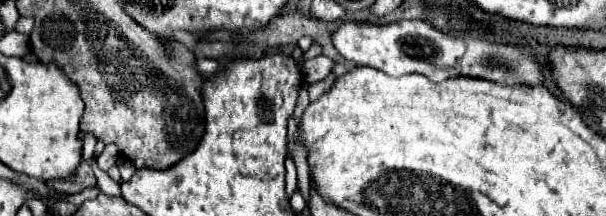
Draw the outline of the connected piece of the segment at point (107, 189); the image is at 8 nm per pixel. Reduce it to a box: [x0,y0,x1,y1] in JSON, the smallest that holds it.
[91,156,121,196]

